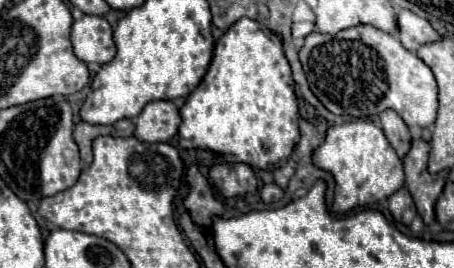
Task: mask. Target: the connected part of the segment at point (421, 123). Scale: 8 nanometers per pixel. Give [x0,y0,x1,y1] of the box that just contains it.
[300,25,438,127]

